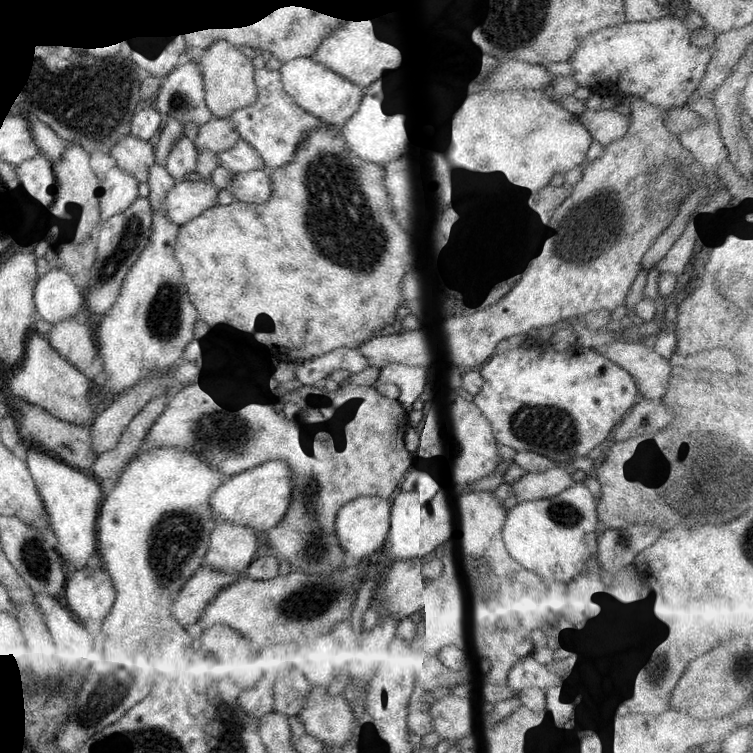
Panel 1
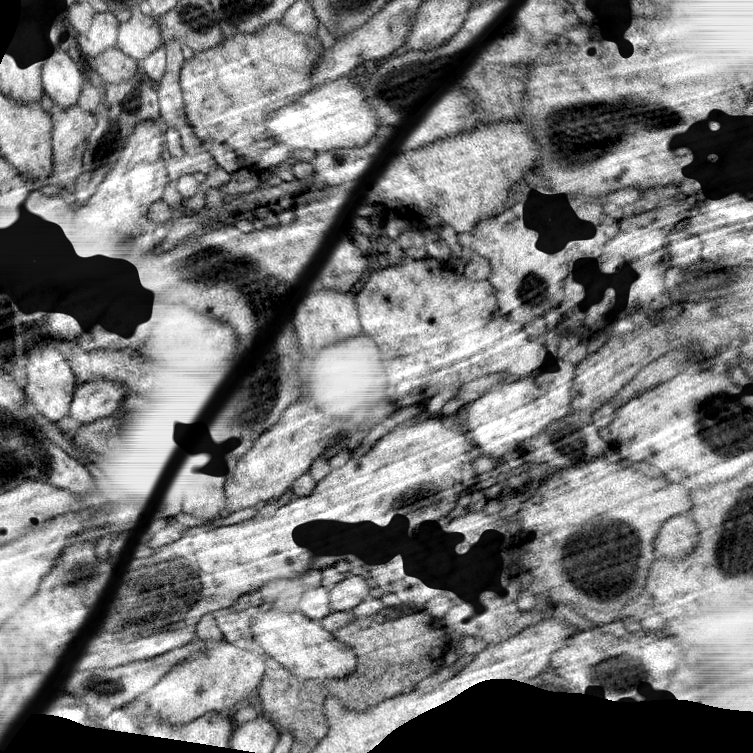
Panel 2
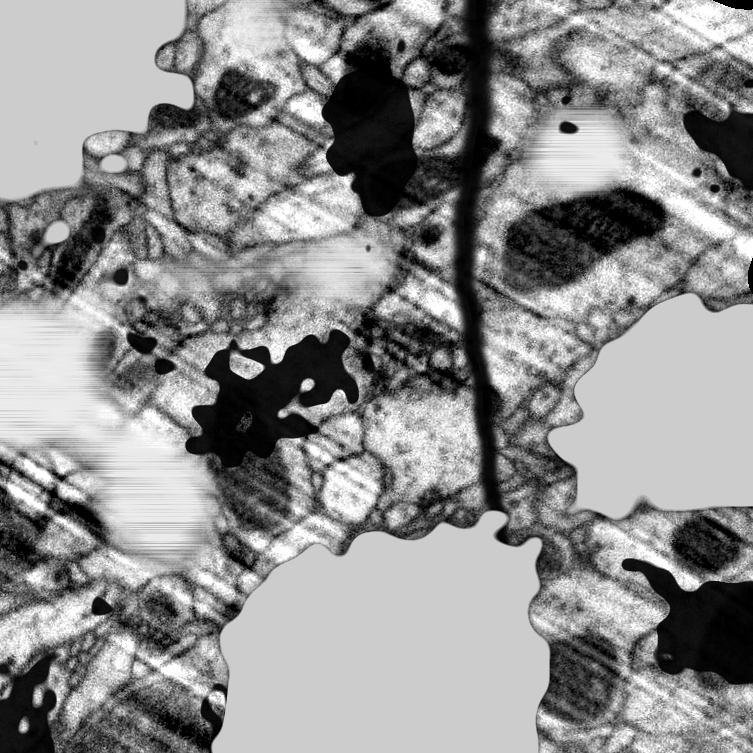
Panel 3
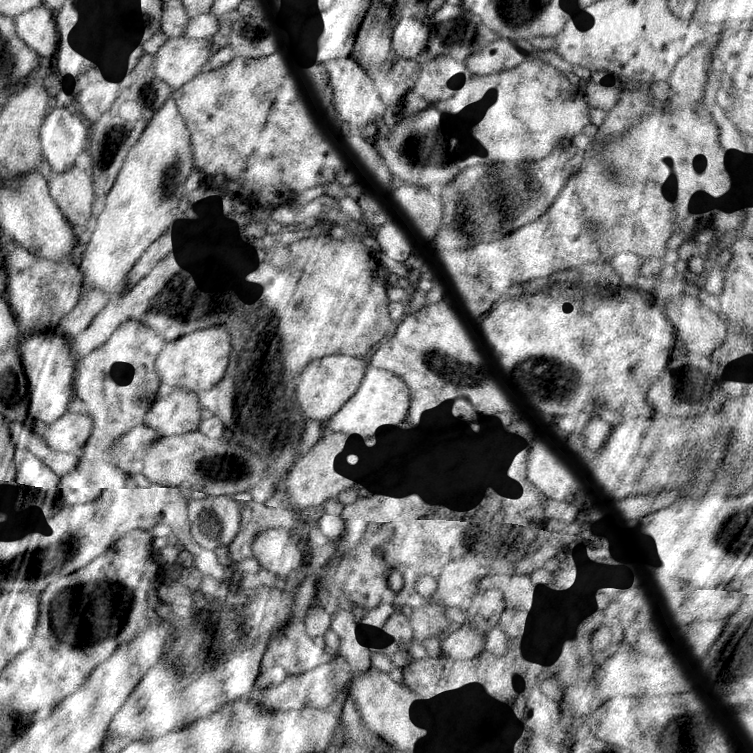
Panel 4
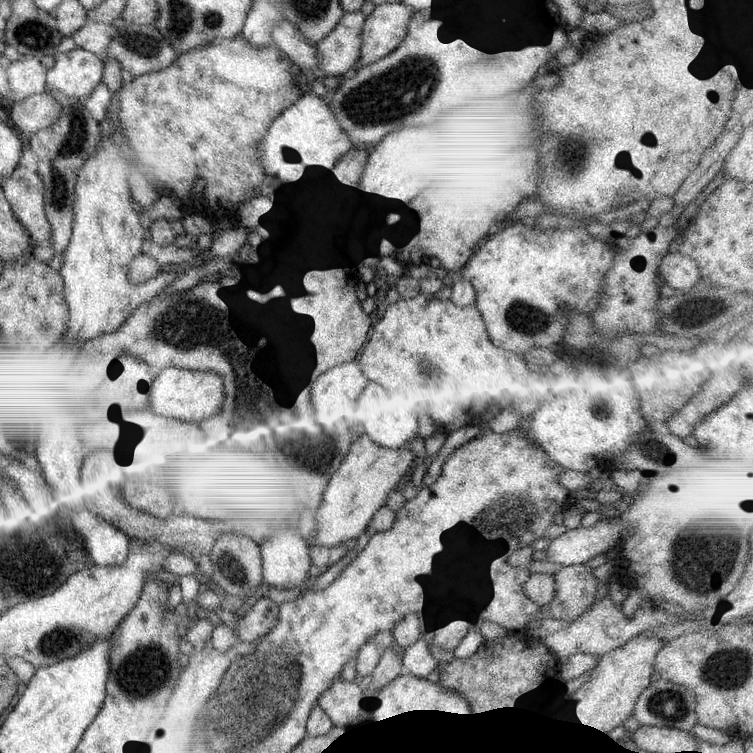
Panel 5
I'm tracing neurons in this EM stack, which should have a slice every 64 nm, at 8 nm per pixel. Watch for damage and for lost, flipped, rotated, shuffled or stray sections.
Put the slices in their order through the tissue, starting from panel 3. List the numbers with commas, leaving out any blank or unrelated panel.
3, 2, 5, 4, 1

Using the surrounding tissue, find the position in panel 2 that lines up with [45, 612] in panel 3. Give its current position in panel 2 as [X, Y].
[76, 515]

